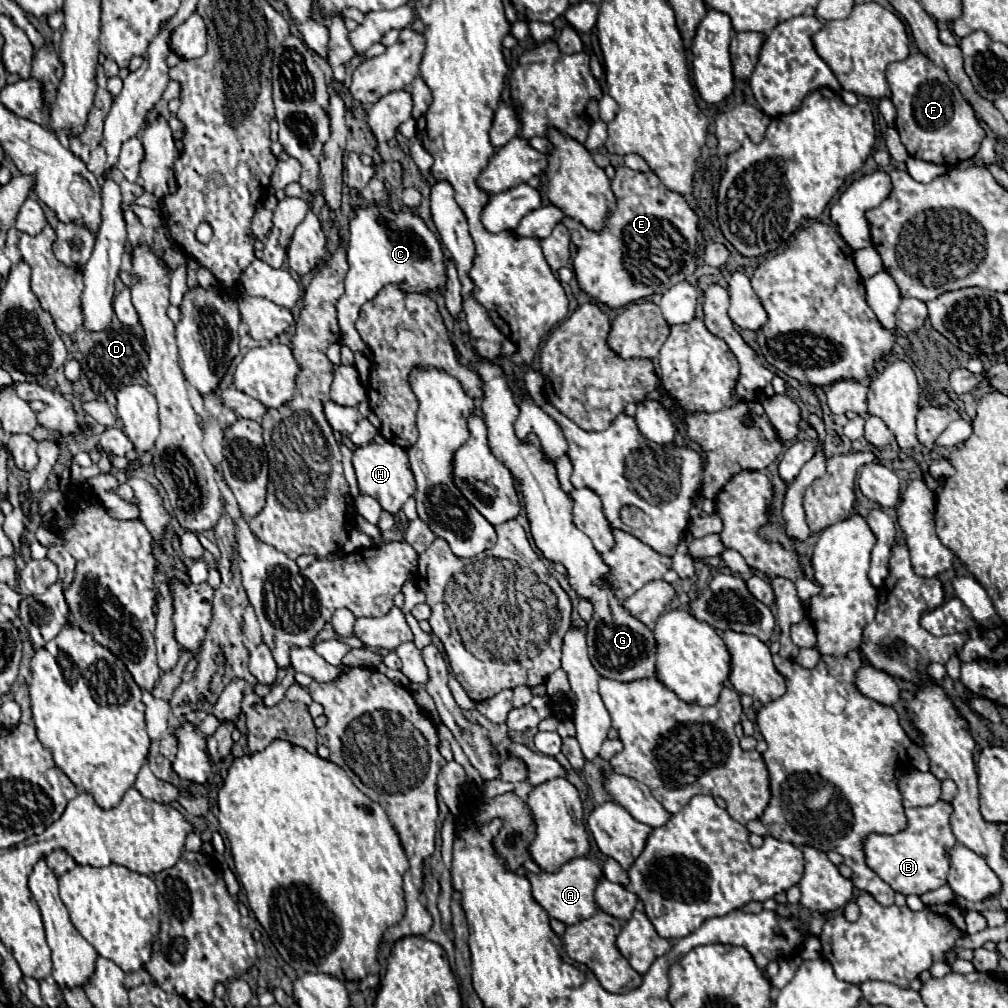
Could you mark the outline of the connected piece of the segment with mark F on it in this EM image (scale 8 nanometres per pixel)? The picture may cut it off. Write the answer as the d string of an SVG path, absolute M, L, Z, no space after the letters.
M916 52L906 60L892 62L886 70L886 78L892 90L890 100L896 106L896 130L910 156L934 164L954 166L972 158L980 150L984 130L974 114L974 108L948 78L946 70L938 68L922 52Z

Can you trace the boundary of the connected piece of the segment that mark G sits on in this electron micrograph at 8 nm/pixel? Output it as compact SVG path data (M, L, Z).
M480 360L478 362L478 376L484 382L484 422L488 426L488 442L492 452L498 460L502 460L514 478L520 480L520 490L526 500L526 512L530 520L530 530L534 536L536 546L542 550L542 554L552 560L560 562L568 570L568 578L572 588L586 600L594 604L594 616L586 624L588 634L588 654L590 662L598 670L600 676L610 676L614 680L636 680L636 678L648 678L654 676L656 664L654 664L654 636L652 630L646 628L640 620L634 620L622 608L618 602L614 590L600 580L604 572L608 572L608 566L602 562L600 554L594 550L590 538L582 534L574 524L570 516L570 498L566 492L562 492L556 468L550 464L534 436L530 436L528 444L522 444L514 434L514 420L518 416L518 406L514 402L514 396L502 376L502 370L496 366L496 362Z

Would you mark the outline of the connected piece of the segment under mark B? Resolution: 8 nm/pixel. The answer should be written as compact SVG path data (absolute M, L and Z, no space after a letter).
M938 800L932 806L906 808L908 826L890 836L890 834L868 834L864 840L864 856L870 870L874 870L892 890L902 892L904 896L916 894L922 896L930 890L936 890L946 884L946 868L950 866L948 852L956 844L956 838L948 824L950 804Z

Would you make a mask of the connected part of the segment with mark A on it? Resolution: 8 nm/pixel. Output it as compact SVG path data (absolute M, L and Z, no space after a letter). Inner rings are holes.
M586 856L574 858L566 864L562 864L560 870L556 870L556 872L546 872L546 870L542 870L538 874L528 872L526 878L532 884L534 900L548 912L550 918L556 918L556 920L564 922L566 926L586 920L594 912L598 912L598 906L594 904L594 888L596 888L598 878L602 878L602 868Z

